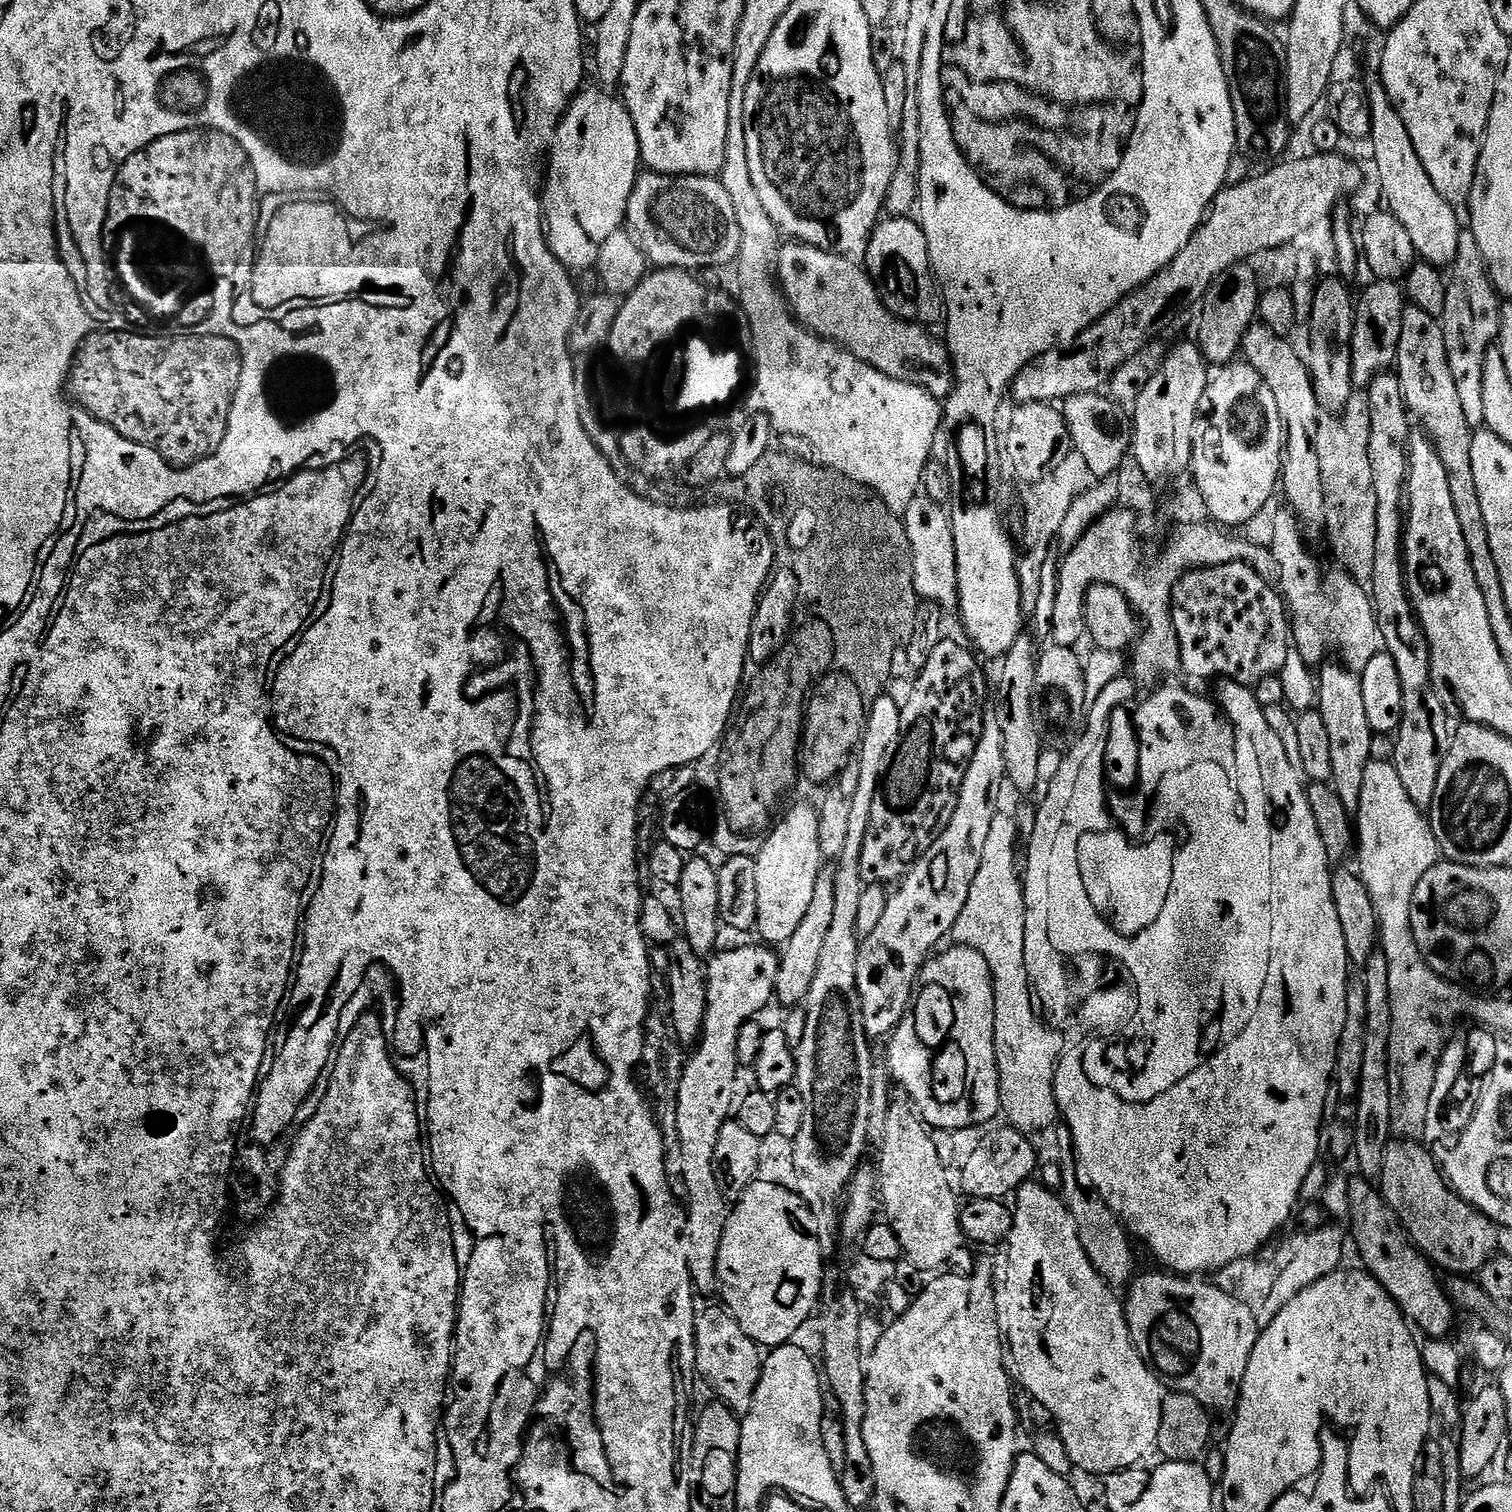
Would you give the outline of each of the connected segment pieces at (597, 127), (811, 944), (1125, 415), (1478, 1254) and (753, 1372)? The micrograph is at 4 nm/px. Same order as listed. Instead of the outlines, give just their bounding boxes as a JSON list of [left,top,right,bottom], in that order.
[[542,91,642,270],[775,866,835,1006],[1063,394,1132,478],[1383,1142,1497,1274],[696,1306,762,1414]]

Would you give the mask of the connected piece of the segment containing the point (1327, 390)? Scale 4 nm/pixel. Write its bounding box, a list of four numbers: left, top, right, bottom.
[1306,279,1354,414]

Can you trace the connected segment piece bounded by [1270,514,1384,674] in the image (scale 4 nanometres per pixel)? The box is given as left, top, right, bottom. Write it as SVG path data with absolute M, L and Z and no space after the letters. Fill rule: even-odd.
M1287 515L1276 520L1270 560L1272 564L1277 564L1276 572L1280 575L1278 591L1284 597L1290 617L1290 640L1296 643L1293 644L1294 650L1309 666L1323 665L1327 652L1341 652L1345 660L1343 663L1359 674L1363 672L1366 662L1370 662L1370 658L1374 658L1384 648L1369 589L1343 570L1337 571L1337 576L1324 577L1319 562L1304 545L1297 517Z

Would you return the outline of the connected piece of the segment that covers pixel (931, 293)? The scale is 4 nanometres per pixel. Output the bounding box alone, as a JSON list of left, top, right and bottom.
[863,214,945,326]

